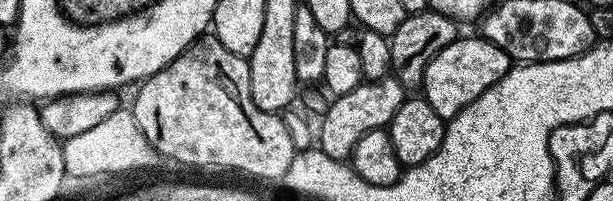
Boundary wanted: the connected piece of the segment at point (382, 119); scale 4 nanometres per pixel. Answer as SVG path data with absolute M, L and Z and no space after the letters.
M390 74L379 80L368 80L359 84L353 90L349 90L349 94L334 97L328 103L326 112L322 113L320 120L323 121L319 124L317 147L325 154L329 154L329 158L350 161L357 142L361 142L361 137L369 134L369 130L387 128L404 99L405 89L401 82L397 82Z

